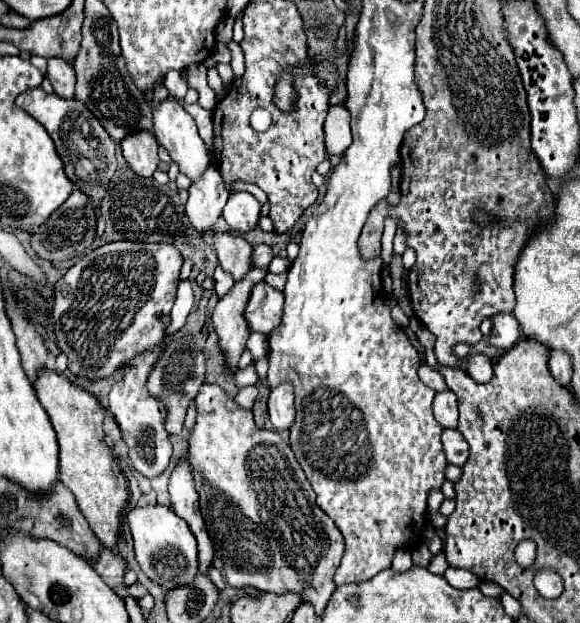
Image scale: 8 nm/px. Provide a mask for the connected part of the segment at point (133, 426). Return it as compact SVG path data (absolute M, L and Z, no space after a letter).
M162 339L162 343L134 359L130 359L130 363L126 363L122 367L122 377L118 381L114 381L112 389L110 389L110 411L114 413L114 419L122 431L122 439L124 443L128 445L128 455L130 455L130 461L132 461L132 467L144 475L144 477L156 477L160 475L168 463L170 463L170 457L172 457L172 443L170 443L170 435L166 433L164 425L166 425L166 405L164 401L148 395L148 387L146 387L146 381L148 381L148 375L158 359L158 355L162 353L164 349L164 343L166 339Z

